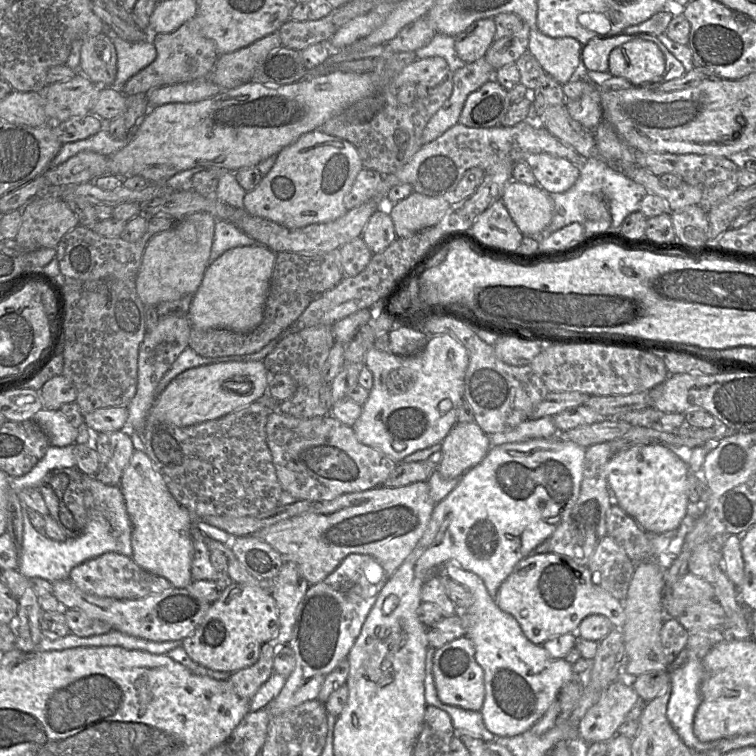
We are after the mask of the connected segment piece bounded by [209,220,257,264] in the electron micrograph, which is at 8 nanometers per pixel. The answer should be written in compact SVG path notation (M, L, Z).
M216 220L209 264L229 249L240 246L251 246L256 243L253 238L245 234L235 224L226 220Z

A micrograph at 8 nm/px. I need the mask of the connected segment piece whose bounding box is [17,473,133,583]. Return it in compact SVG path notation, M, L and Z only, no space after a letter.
M84 473L82 478L85 487L92 494L94 505L85 532L78 538L67 538L63 542L48 538L33 527L27 513L28 508L23 505L23 538L17 569L27 579L40 577L53 583L69 579L74 567L104 553L116 552L127 557L132 556L132 523L119 486L105 485L96 477Z

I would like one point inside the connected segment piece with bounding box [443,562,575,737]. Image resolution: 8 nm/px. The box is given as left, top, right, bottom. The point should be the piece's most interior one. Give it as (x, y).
(522, 680)

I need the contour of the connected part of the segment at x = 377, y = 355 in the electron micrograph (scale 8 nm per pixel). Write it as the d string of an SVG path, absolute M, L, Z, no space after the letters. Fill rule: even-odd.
M448 334L431 336L426 347L412 356L398 356L371 347L365 354L364 366L373 375L373 387L362 413L352 427L359 442L401 463L416 451L440 444L458 423L457 410L464 398L464 378L469 364L467 349Z

